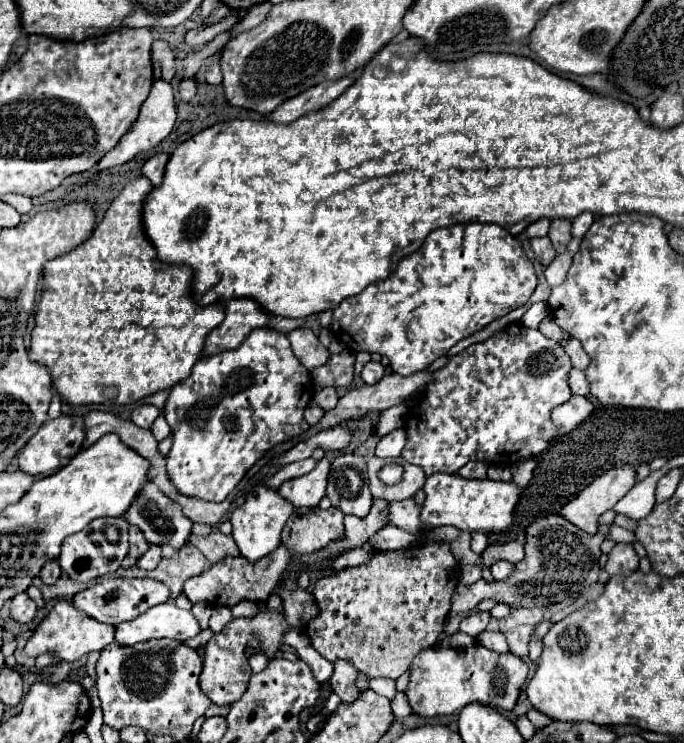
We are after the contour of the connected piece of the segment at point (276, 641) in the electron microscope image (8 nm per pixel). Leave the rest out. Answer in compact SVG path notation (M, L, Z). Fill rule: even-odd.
M265 609L257 611L253 617L239 617L231 619L223 631L219 631L207 645L205 645L205 657L203 657L203 671L199 685L205 691L207 697L211 697L217 705L231 705L235 703L247 689L251 667L247 663L247 643L255 637L259 641L259 649L265 655L275 655L279 647L283 645L285 633L291 629L285 611L277 609Z

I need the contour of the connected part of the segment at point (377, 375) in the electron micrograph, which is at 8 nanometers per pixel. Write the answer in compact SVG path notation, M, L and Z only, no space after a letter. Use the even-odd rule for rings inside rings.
M369 361L369 363L365 363L365 367L363 367L363 371L361 371L361 379L363 379L367 385L375 385L383 375L385 375L385 369L383 369L383 365L381 365L379 361Z

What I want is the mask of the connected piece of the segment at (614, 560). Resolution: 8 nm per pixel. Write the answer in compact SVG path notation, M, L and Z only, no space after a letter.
M617 543L605 565L609 575L627 575L639 567L639 557L631 543Z

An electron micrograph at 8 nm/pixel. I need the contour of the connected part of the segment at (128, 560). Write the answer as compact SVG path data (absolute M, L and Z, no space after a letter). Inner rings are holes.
M135 525L129 527L129 553L123 559L123 567L133 567L137 563L137 559L147 551L147 539L143 537L143 533L139 529L135 529Z

